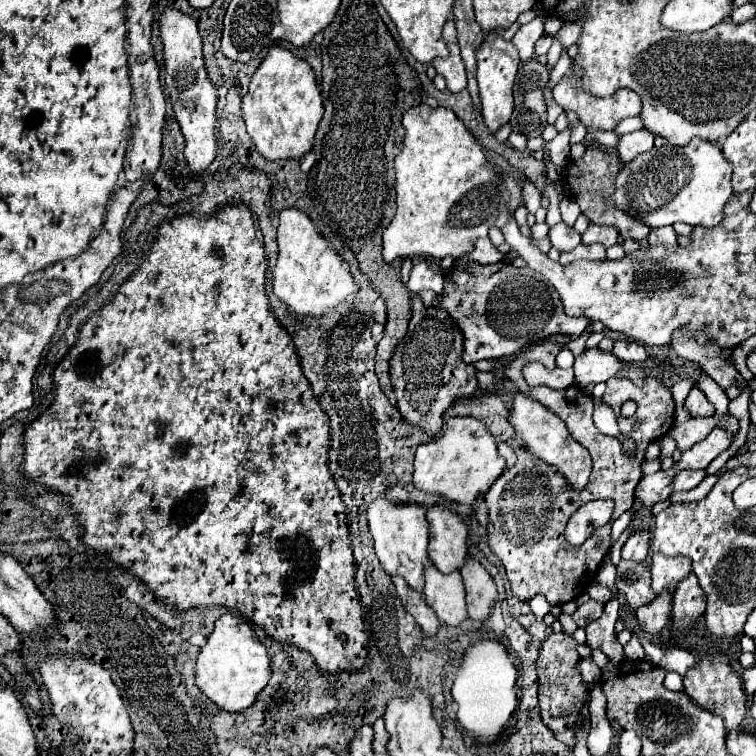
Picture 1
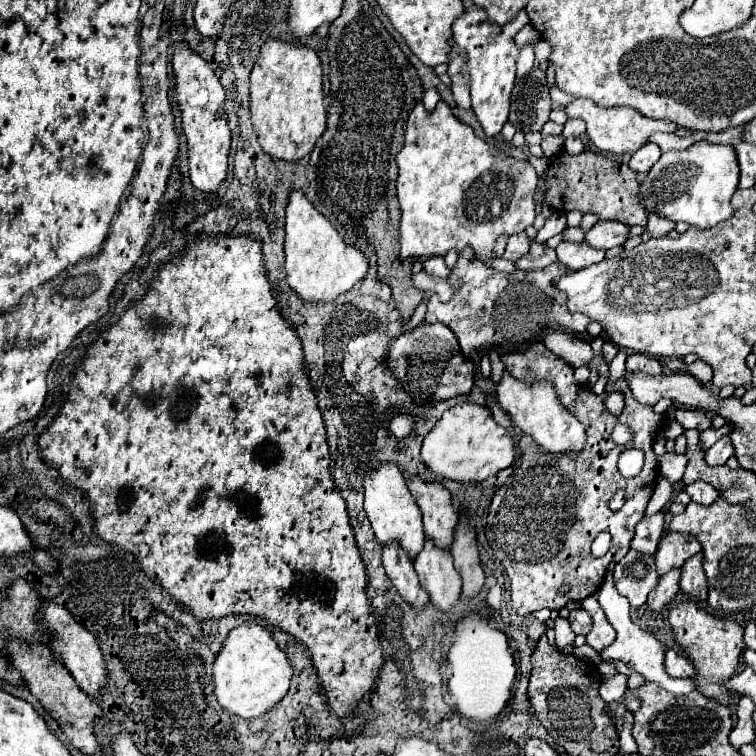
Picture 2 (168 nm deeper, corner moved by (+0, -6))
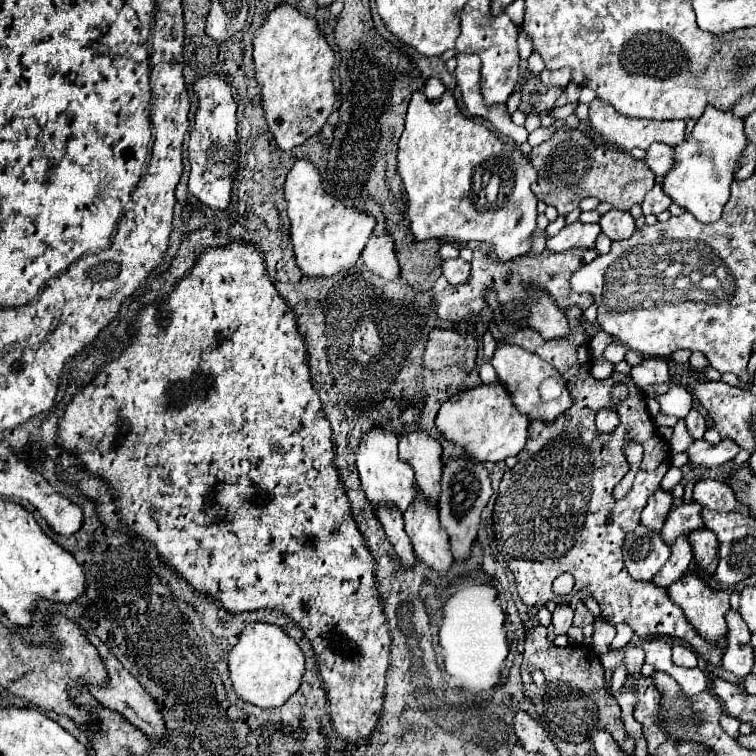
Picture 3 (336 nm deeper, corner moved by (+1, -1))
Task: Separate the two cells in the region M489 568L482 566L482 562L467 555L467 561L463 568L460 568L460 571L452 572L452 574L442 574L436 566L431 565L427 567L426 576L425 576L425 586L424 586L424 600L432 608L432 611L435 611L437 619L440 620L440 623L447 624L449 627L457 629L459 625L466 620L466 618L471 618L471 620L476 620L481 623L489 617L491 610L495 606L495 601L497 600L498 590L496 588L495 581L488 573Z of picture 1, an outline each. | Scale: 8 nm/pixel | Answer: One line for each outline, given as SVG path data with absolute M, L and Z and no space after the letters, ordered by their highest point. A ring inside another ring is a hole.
M467 555L467 561L465 561L465 565L463 568L460 568L460 574L462 577L463 585L466 590L466 606L468 610L468 617L471 620L476 620L481 623L489 617L491 614L491 610L495 606L495 601L497 600L498 590L496 588L495 581L488 573L489 568L482 566L482 562L472 557L471 555Z
M436 566L427 567L424 600L440 623L457 629L468 618L466 590L460 571L442 574Z

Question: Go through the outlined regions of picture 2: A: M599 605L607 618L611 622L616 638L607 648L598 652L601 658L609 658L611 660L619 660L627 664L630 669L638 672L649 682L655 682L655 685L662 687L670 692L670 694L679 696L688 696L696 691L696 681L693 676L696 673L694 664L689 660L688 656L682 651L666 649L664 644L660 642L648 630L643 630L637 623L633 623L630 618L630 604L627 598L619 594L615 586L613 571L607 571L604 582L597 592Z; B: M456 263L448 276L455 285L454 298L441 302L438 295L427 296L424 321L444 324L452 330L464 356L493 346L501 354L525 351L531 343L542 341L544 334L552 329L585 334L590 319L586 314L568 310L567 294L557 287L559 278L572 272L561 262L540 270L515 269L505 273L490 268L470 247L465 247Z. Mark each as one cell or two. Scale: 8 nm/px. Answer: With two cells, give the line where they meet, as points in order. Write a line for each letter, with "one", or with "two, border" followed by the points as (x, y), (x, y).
A: two, border (666, 649), (664, 655), (665, 669), (673, 676), (692, 677)
B: one

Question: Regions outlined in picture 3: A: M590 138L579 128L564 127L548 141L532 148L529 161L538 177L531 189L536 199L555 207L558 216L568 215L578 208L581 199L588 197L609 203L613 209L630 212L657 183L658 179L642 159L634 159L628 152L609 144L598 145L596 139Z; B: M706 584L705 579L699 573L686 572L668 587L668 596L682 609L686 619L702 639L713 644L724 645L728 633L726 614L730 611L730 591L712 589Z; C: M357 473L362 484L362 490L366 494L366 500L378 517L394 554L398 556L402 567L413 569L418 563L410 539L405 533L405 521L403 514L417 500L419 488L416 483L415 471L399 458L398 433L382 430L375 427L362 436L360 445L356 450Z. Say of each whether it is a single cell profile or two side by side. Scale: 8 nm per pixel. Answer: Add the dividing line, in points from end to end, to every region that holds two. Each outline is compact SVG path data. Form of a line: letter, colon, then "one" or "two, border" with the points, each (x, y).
A: one
B: one
C: two, border (402, 514), (394, 506), (383, 506), (376, 515)

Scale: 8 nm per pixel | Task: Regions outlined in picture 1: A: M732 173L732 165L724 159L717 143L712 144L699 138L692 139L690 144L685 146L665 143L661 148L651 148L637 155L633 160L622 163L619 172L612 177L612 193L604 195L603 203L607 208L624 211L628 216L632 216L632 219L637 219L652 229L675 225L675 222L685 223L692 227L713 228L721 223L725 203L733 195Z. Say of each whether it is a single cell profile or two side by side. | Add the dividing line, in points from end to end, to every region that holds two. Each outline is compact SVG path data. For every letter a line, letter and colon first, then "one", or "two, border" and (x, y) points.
A: one

